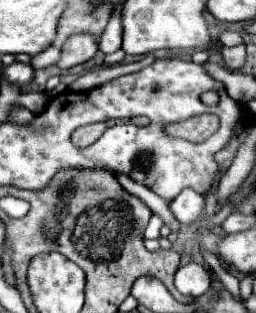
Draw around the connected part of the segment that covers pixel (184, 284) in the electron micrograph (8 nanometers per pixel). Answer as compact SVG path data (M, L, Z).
M187 263L175 273L175 287L181 295L199 297L211 285L211 271L199 263Z

